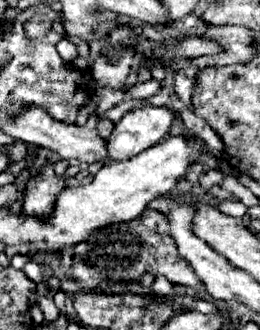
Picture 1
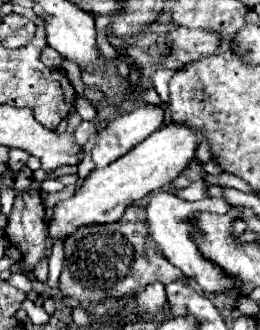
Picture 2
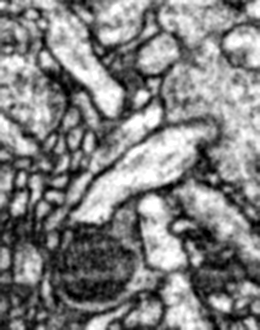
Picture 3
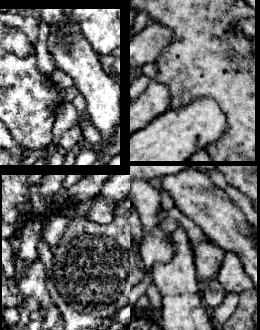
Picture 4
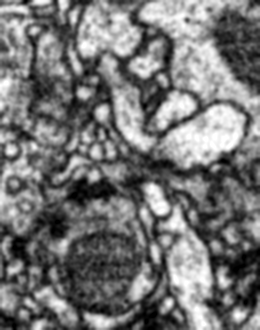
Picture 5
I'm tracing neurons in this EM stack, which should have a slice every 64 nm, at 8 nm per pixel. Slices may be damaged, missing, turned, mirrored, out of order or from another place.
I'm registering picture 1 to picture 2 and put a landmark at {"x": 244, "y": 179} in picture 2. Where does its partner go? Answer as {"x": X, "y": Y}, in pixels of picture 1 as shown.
{"x": 257, "y": 182}

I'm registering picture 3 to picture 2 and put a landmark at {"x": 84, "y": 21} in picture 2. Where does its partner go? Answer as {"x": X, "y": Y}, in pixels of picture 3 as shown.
{"x": 77, "y": 28}

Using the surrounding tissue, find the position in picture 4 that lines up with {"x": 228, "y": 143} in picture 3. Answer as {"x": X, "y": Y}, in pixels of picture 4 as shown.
{"x": 227, "y": 134}

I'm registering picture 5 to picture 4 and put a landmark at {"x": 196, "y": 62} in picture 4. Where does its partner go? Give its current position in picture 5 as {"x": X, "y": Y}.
{"x": 212, "y": 71}

